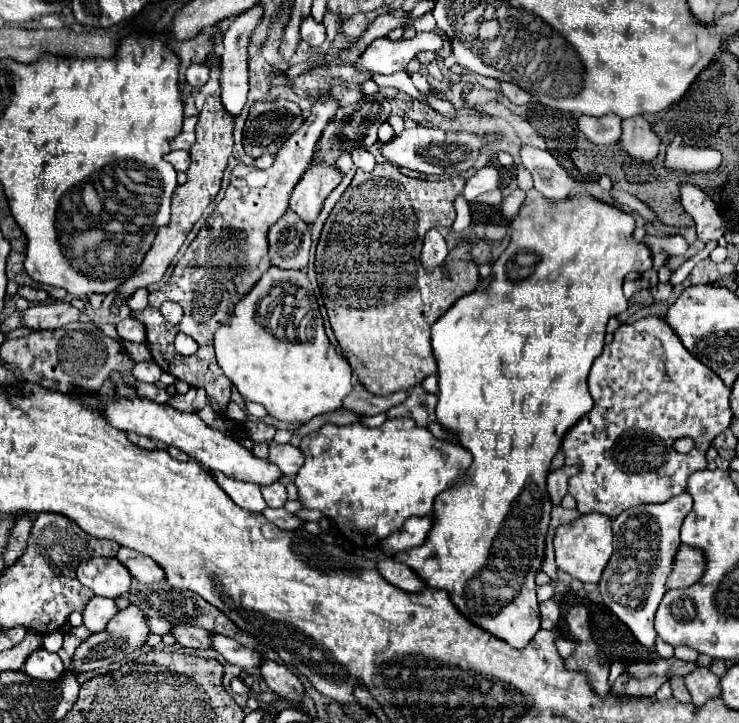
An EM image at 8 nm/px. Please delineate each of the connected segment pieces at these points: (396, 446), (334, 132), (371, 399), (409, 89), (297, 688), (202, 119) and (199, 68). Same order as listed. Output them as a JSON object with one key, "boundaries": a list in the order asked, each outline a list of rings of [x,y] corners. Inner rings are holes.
{"boundaries":[[[[389,418],[377,428],[363,424],[327,424],[319,432],[305,436],[299,448],[305,454],[305,464],[295,476],[299,500],[305,508],[321,510],[331,520],[351,522],[351,540],[359,546],[373,546],[375,542],[387,538],[389,534],[399,530],[409,516],[431,514],[435,496],[457,480],[459,470],[465,472],[465,468],[469,468],[471,464],[471,452],[467,452],[459,442],[437,440],[427,428],[417,426],[411,418]],[[317,444],[321,446],[319,454],[311,450]]],[[[379,92],[369,96],[369,102],[339,108],[337,114],[335,114],[335,120],[331,120],[327,124],[327,128],[323,130],[323,136],[319,138],[319,150],[315,152],[313,160],[321,162],[321,164],[327,164],[327,166],[333,166],[343,150],[351,150],[353,146],[361,146],[361,144],[365,148],[371,148],[377,142],[377,128],[379,128],[379,124],[387,122],[389,114],[391,114],[391,104]]],[[[357,384],[351,390],[351,394],[343,400],[343,408],[359,412],[361,416],[373,416],[373,414],[387,412],[389,408],[401,404],[405,398],[407,398],[407,392],[403,392],[403,390],[395,392],[395,394],[387,394],[387,396],[373,396],[361,384]]],[[[395,72],[395,74],[389,74],[389,76],[375,74],[373,80],[377,82],[377,86],[393,86],[393,88],[397,88],[401,92],[407,92],[411,98],[421,100],[421,102],[427,102],[427,104],[431,104],[431,96],[435,96],[435,94],[423,94],[423,92],[419,92],[413,86],[413,82],[411,82],[411,78],[409,78],[407,72]]],[[[265,660],[261,666],[261,676],[275,694],[291,700],[293,706],[299,706],[299,698],[305,694],[305,688],[287,666]]],[[[211,96],[211,98],[205,100],[203,110],[199,114],[199,122],[197,122],[197,142],[191,148],[191,166],[187,170],[187,182],[183,186],[177,186],[175,192],[173,192],[173,198],[171,198],[171,220],[165,226],[165,230],[159,228],[159,232],[155,236],[155,242],[153,242],[151,250],[147,252],[147,256],[143,258],[143,264],[139,266],[135,276],[127,278],[117,288],[119,296],[115,298],[115,302],[109,308],[111,316],[119,314],[121,298],[129,298],[129,296],[135,294],[137,288],[147,288],[151,284],[157,284],[163,278],[163,274],[169,268],[173,256],[179,252],[181,244],[185,242],[189,230],[201,218],[203,210],[211,204],[211,200],[217,196],[217,192],[221,188],[223,170],[227,166],[227,160],[231,156],[231,148],[233,148],[233,124],[235,124],[235,120],[231,116],[227,116],[219,96]]],[[[193,64],[187,68],[187,82],[193,86],[193,88],[199,88],[205,84],[209,76],[209,68],[205,68],[203,64]]]]}

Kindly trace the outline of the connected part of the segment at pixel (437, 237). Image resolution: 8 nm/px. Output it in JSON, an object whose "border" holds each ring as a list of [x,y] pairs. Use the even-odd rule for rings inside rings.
{"border":[[[429,230],[425,236],[425,244],[423,244],[423,252],[421,252],[421,262],[427,270],[433,270],[437,266],[443,264],[443,260],[447,258],[447,244],[445,238],[439,230]]]}

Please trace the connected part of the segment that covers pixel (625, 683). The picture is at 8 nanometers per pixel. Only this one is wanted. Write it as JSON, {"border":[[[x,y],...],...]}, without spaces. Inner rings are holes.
{"border":[[[621,674],[615,684],[613,690],[617,692],[617,696],[655,696],[657,688],[665,682],[665,676],[649,676],[649,678],[633,678],[631,674]]]}

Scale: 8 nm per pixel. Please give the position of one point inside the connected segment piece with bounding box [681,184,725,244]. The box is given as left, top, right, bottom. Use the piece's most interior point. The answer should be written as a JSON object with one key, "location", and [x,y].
{"location":[709,222]}

